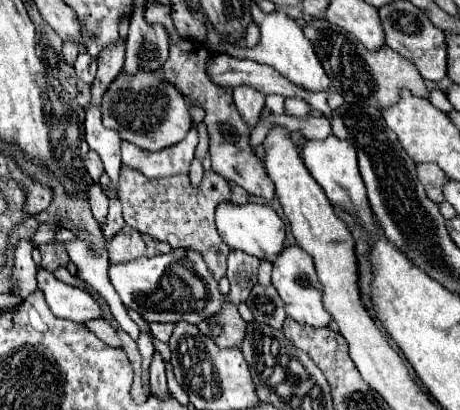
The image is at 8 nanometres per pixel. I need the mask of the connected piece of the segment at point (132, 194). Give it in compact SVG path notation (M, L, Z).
M122 165L118 179L118 199L124 207L124 221L140 233L170 243L174 249L184 247L198 251L216 281L226 275L226 257L230 247L218 237L214 211L220 203L230 203L230 191L232 185L214 171L204 171L198 187L192 187L188 175L178 173L170 177L148 179L138 169L126 165Z

